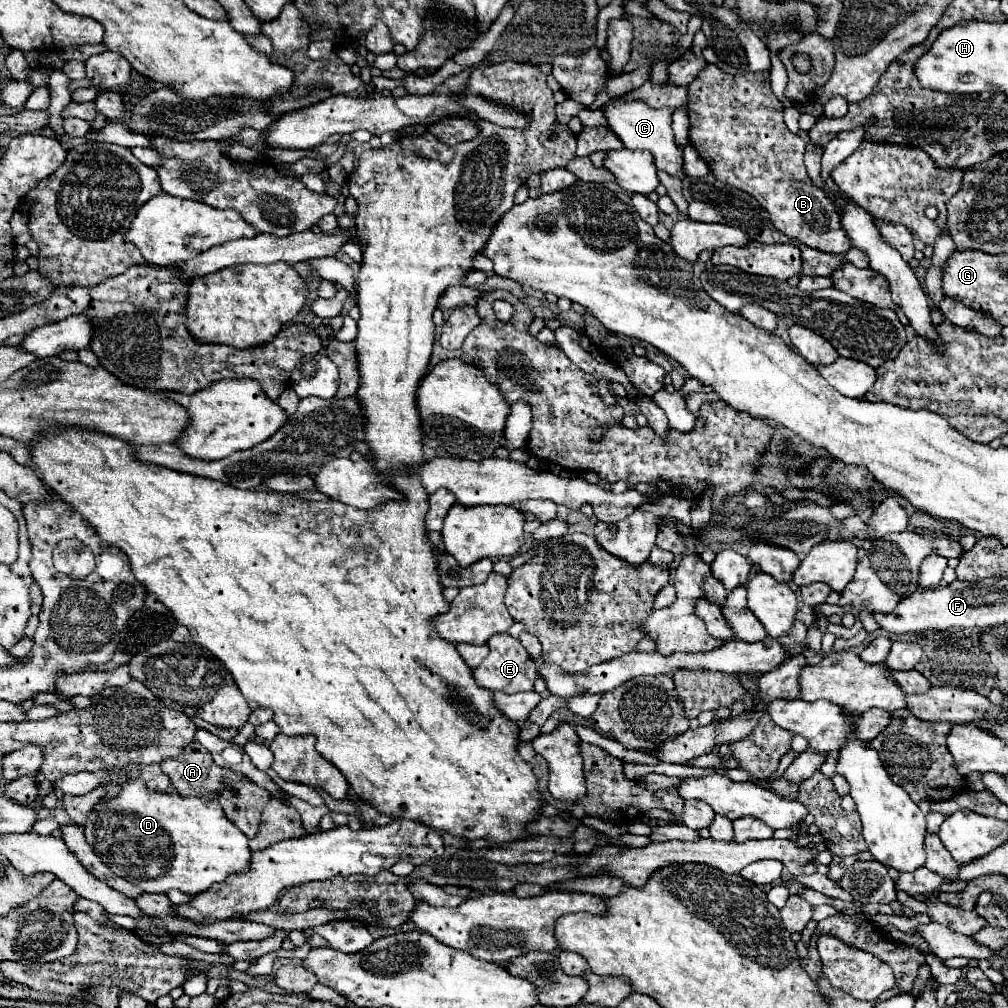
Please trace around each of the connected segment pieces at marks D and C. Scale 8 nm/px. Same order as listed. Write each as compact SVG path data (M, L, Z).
M135 780L135 782L127 782L123 786L123 790L119 792L117 798L111 798L107 802L97 802L95 810L91 810L91 818L87 818L87 826L83 826L85 830L85 838L87 838L87 844L93 848L93 852L99 856L99 860L103 864L107 864L117 876L133 882L135 886L139 886L141 890L145 892L167 892L171 888L177 888L189 896L197 896L201 892L207 892L209 888L213 888L213 884L217 882L223 882L227 880L229 876L235 876L235 874L247 874L249 868L251 868L251 850L247 848L247 836L225 816L223 808L217 804L217 802L211 802L211 800L203 800L203 798L183 798L179 794L157 794L157 792L149 792L145 788L145 784L141 780Z
M627 102L627 104L605 104L603 106L609 128L621 138L625 148L631 150L649 150L655 156L657 170L665 170L671 176L685 176L683 168L683 148L677 146L673 130L671 130L671 114L673 110L667 108L649 108L641 102Z

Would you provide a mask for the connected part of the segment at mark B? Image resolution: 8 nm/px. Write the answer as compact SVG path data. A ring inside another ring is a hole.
M707 64L703 72L689 84L687 96L687 116L691 122L689 142L699 152L699 156L709 164L711 174L721 182L745 190L753 196L767 212L777 230L787 238L799 240L809 248L817 248L831 254L843 254L851 248L851 242L843 234L839 214L831 198L817 188L807 176L803 164L805 140L799 134L789 132L783 122L783 104L771 92L769 72L747 72L744 75L725 74L715 64Z

